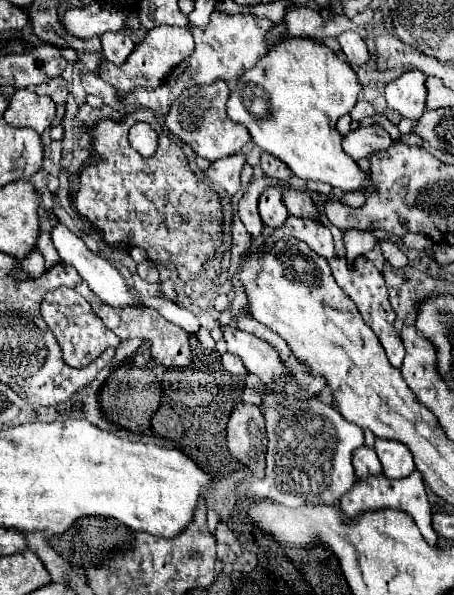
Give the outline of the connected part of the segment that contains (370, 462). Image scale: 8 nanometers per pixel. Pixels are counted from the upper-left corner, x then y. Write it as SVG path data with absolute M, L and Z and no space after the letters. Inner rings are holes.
M366 445L354 449L352 465L354 465L356 477L368 477L368 475L382 473L382 465L380 465L380 461L376 457L376 451L370 449L370 447L366 447Z

